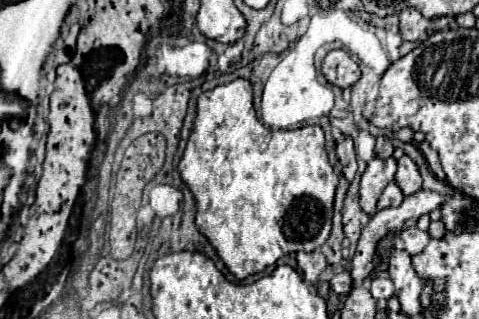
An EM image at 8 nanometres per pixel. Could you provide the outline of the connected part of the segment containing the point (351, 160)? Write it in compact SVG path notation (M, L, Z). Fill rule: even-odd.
M342 137L336 143L336 155L342 165L342 173L346 179L354 179L356 175L356 151L354 151L354 141L352 137Z

